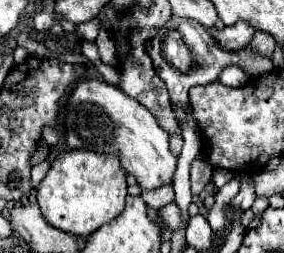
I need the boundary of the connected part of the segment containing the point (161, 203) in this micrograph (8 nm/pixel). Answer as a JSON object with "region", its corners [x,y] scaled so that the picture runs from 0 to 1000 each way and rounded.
{"region":[[[581,727],[542,751],[500,751],[493,783],[500,783],[521,814],[532,810],[542,830],[563,830],[563,822],[585,814],[585,806],[613,794],[616,763],[606,727]]]}

